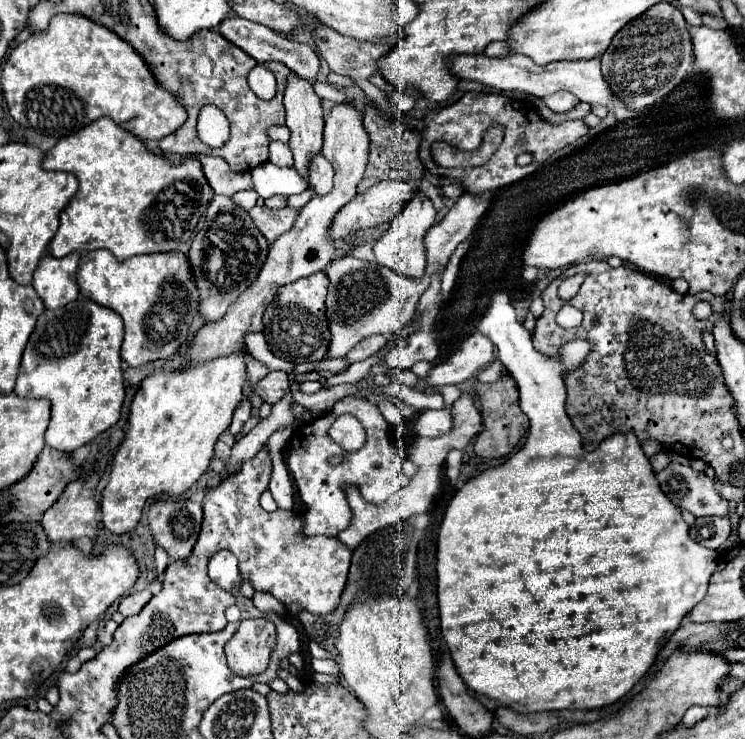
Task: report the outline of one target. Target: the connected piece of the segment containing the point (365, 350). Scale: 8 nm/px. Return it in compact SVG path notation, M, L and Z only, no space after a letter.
M368 336L368 338L364 338L346 358L348 358L348 362L352 364L352 362L360 362L360 360L366 360L368 356L372 356L372 354L376 354L382 346L386 344L386 338L384 336Z

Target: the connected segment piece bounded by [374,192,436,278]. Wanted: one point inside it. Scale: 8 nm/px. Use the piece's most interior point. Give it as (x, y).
(402, 248)

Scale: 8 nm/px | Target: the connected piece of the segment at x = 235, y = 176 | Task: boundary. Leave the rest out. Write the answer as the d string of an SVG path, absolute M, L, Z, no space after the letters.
M198 156L202 162L202 170L216 194L232 196L240 190L252 190L252 174L250 172L234 172L224 158L218 156Z

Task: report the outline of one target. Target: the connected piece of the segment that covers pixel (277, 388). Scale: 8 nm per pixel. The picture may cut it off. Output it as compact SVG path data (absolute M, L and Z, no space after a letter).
M268 372L254 390L263 402L276 404L288 392L288 376L286 372Z

